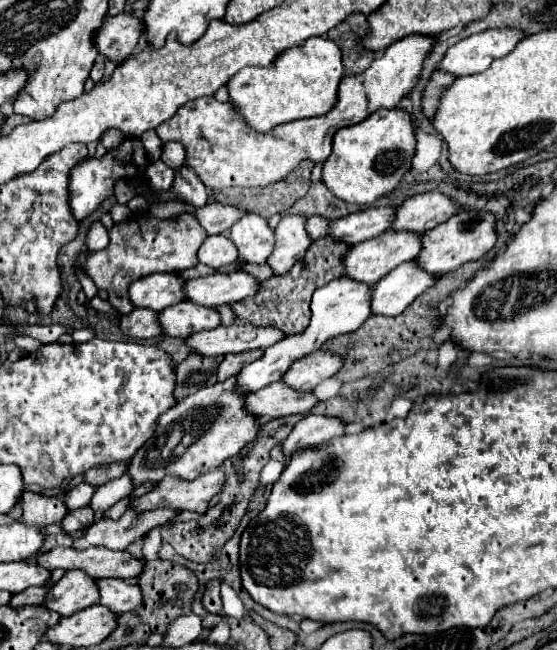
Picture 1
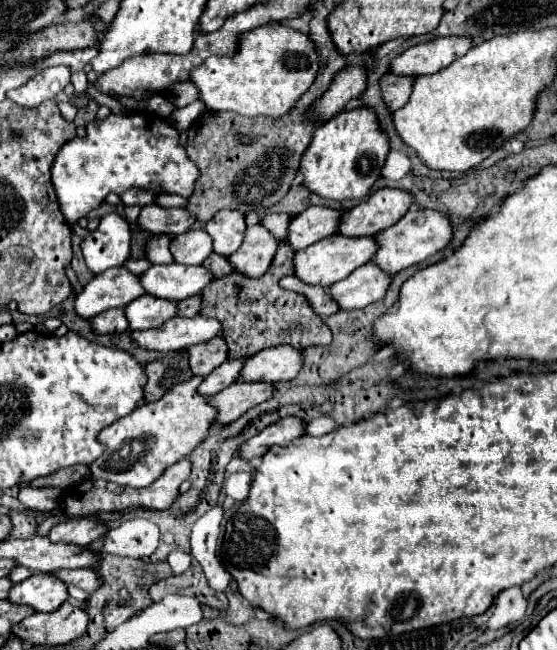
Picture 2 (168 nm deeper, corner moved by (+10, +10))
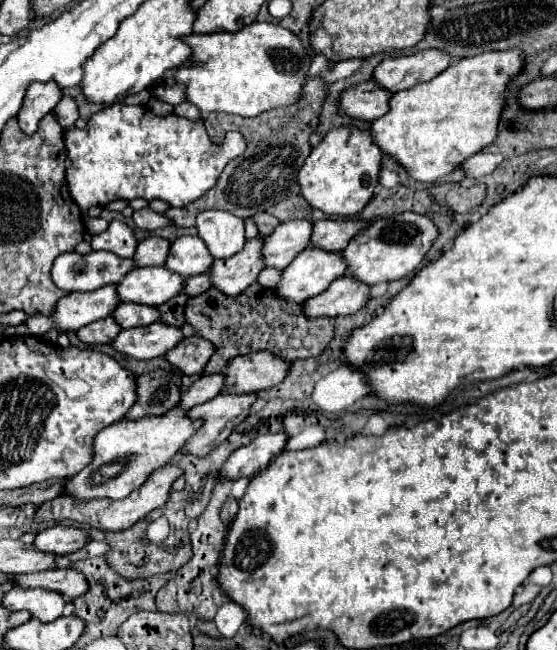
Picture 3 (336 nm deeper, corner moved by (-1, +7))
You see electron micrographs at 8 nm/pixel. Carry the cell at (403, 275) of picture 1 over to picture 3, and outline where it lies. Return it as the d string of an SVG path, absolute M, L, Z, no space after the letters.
M341 276L339 280L333 280L331 286L319 296L311 296L311 300L305 300L301 308L307 318L335 318L343 314L355 314L365 306L369 298L371 294L367 284L357 282L349 276Z

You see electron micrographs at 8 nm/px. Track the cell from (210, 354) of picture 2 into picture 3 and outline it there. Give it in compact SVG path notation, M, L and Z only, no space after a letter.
M187 336L171 352L165 352L165 360L183 374L201 374L211 354L215 352L213 344L199 336Z

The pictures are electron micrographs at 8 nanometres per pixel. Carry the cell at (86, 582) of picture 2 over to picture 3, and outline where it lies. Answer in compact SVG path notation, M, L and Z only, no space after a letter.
M43 570L43 572L31 572L31 574L19 574L11 576L15 586L23 588L47 588L53 592L59 592L65 600L75 600L81 594L87 592L87 580L77 570Z

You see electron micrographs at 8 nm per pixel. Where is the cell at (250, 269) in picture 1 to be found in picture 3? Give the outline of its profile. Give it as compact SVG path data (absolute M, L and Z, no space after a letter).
M207 274L187 278L185 284L183 284L183 292L185 292L187 296L199 296L201 292L205 292L205 290L209 290L209 288L211 288L211 282L209 282L209 276L207 276Z

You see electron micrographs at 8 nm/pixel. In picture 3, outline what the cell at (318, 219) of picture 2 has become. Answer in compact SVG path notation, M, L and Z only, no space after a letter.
M309 220L281 222L271 236L263 236L265 268L283 270L303 248L307 248L313 224Z

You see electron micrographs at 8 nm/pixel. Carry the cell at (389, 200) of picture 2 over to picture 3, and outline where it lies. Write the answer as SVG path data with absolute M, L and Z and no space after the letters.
M319 220L313 224L311 246L325 252L341 252L349 240L369 222L363 220Z

